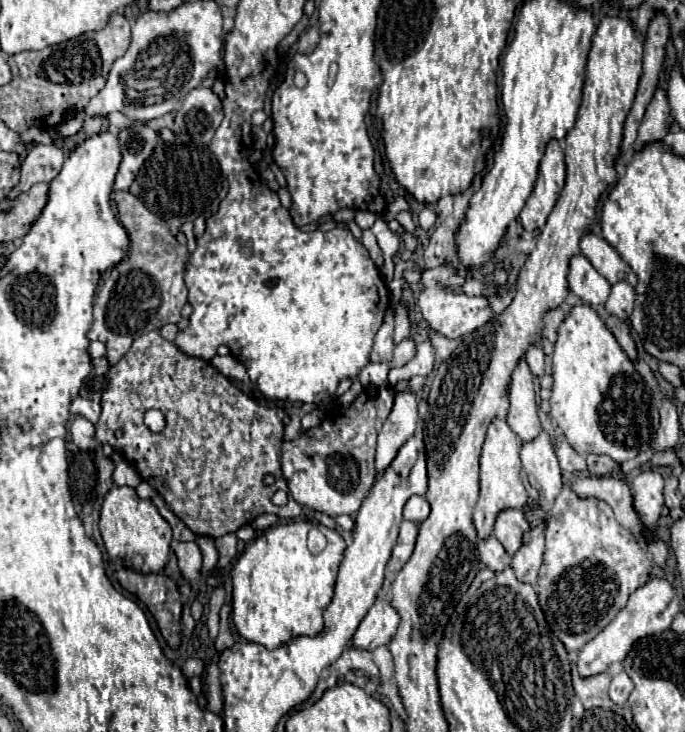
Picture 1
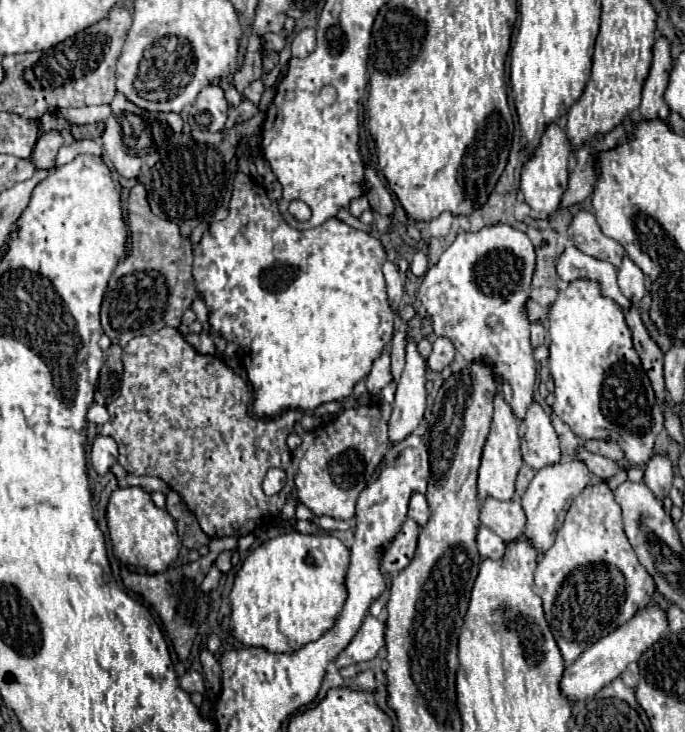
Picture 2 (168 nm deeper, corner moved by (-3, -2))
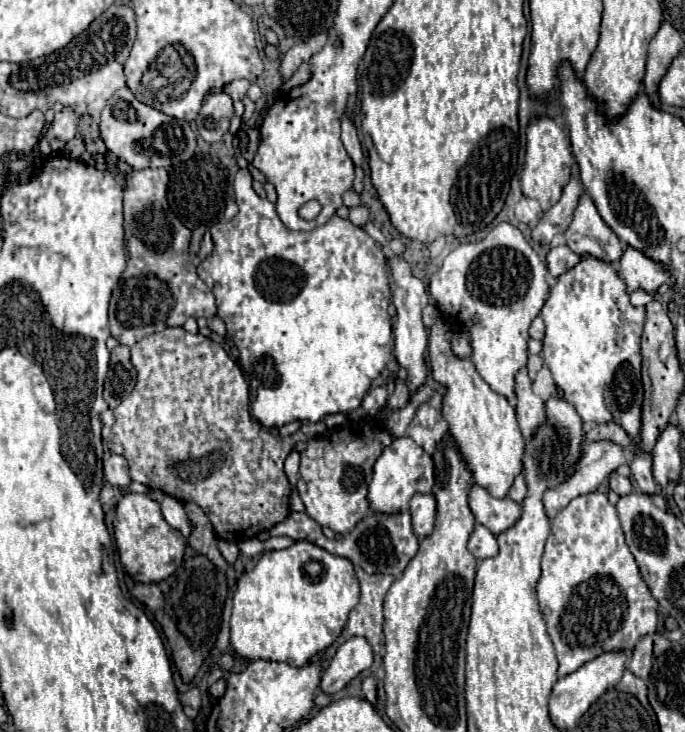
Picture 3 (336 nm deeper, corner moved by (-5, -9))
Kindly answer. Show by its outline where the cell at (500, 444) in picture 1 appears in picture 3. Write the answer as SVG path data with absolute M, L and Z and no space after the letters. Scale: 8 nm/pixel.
M438 320L430 328L428 338L428 358L432 366L432 376L440 384L448 388L444 396L444 418L450 424L450 434L458 442L462 456L468 460L474 482L484 486L488 494L494 498L504 498L514 482L514 478L522 472L522 456L526 440L520 434L516 412L508 404L506 396L494 392L472 368L470 360L458 360L450 352L452 330L444 320Z

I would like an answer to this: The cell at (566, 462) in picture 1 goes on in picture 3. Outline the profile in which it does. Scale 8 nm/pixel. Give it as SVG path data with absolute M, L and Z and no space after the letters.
M612 472L612 474L610 474L610 488L612 488L616 494L620 494L620 496L632 492L632 484L630 484L630 480L624 478L624 476L620 476L618 472Z

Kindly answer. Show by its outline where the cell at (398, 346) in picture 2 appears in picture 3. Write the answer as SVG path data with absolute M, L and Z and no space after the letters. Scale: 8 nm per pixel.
M396 378L394 384L396 384L396 388L394 388L394 394L390 398L390 406L392 406L392 410L398 410L398 408L406 406L410 398L408 398L408 388L406 388L402 378Z

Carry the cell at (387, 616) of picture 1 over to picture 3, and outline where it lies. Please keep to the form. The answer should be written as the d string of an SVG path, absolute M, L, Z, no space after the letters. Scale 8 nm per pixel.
M352 636L342 646L338 646L334 658L322 674L322 690L326 694L334 694L344 688L352 678L356 678L362 670L368 670L374 662L372 646L368 638Z

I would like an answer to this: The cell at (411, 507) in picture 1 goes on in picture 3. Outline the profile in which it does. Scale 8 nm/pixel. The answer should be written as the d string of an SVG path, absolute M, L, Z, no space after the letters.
M414 494L410 500L410 514L412 514L412 528L414 532L424 538L434 528L434 514L436 502L432 494Z

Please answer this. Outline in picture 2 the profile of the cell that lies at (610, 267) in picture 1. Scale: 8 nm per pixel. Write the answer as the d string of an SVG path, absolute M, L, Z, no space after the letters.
M580 209L574 217L572 217L572 223L568 227L568 235L572 237L572 243L586 255L590 257L596 257L596 259L604 259L608 263L612 263L614 267L618 267L618 263L622 261L622 255L624 255L624 247L606 237L598 223L596 223L596 217L592 215L592 211L588 209Z

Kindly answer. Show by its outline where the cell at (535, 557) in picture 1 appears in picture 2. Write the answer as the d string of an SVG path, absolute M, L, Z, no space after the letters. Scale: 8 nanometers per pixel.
M562 459L554 465L542 467L536 477L532 479L532 483L528 485L528 491L524 493L522 507L526 511L526 537L530 537L538 549L538 559L542 557L542 551L546 551L546 547L550 547L550 543L554 543L554 535L558 533L558 529L564 523L564 515L568 511L568 507L572 505L572 501L582 493L582 489L590 483L590 469L586 467L584 461L580 459Z

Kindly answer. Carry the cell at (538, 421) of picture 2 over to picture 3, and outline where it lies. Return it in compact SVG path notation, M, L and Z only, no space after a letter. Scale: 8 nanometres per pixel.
M526 368L520 370L518 376L516 376L516 396L518 396L516 418L518 418L518 424L520 424L522 436L528 440L528 438L532 438L532 434L536 434L536 430L540 426L544 426L544 422L548 418L544 418L542 398L532 392L532 382L528 378Z

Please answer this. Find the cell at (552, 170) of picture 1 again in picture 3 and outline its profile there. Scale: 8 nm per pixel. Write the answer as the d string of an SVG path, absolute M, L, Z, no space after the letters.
M538 118L528 124L526 130L526 158L524 158L524 170L520 176L520 186L524 196L534 198L540 202L542 210L550 210L562 194L562 188L570 180L570 168L574 164L574 154L570 148L570 142L564 138L562 128L552 118Z

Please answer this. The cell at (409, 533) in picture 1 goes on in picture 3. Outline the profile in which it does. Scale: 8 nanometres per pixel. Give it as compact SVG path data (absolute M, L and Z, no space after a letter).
M370 512L350 534L334 540L326 538L326 544L322 548L328 550L330 554L338 554L352 560L354 564L358 562L368 574L390 574L398 578L418 552L418 536L412 530L408 512L396 516Z

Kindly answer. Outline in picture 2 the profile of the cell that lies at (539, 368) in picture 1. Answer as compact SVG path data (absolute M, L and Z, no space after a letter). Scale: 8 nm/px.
M540 321L530 323L530 333L532 333L532 345L534 345L534 347L538 347L538 345L544 343L544 339L546 339L546 329L544 329L544 325L542 325Z

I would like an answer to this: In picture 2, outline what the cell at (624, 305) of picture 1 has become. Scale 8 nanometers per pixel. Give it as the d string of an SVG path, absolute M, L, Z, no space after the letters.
M624 255L622 265L618 267L618 285L620 285L620 291L622 291L634 305L646 295L644 279L646 279L646 275L642 273L642 269L640 269L628 255Z

